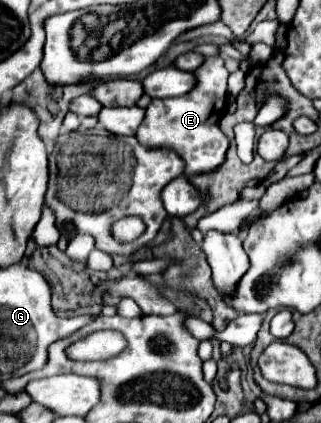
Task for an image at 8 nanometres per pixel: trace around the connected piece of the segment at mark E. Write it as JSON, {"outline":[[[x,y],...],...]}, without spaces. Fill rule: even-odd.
{"outline":[[[219,55],[205,57],[203,65],[193,71],[195,87],[173,99],[151,99],[145,109],[145,119],[139,125],[135,137],[147,149],[171,149],[185,163],[185,177],[203,175],[219,169],[225,163],[229,139],[219,129],[219,119],[227,111],[227,77],[229,71]]]}

